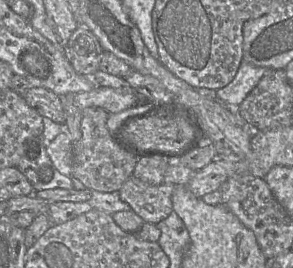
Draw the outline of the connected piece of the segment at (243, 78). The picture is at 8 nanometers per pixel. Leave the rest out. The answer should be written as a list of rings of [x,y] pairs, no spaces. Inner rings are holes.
[[[242,60],[233,80],[226,86],[215,90],[215,98],[230,109],[238,108],[260,79],[270,70],[276,69],[255,66]]]

